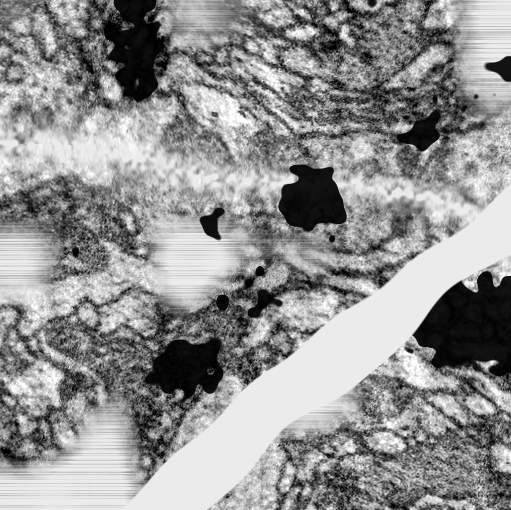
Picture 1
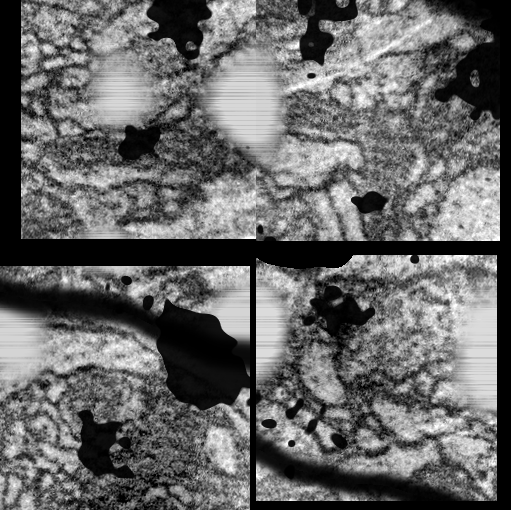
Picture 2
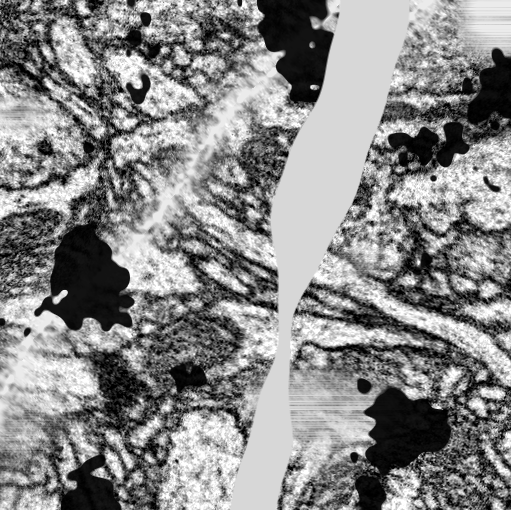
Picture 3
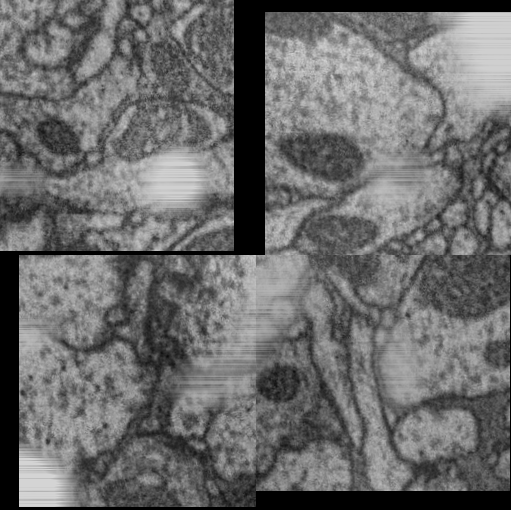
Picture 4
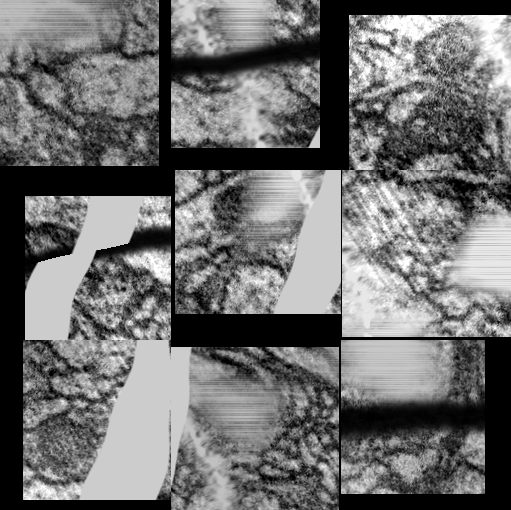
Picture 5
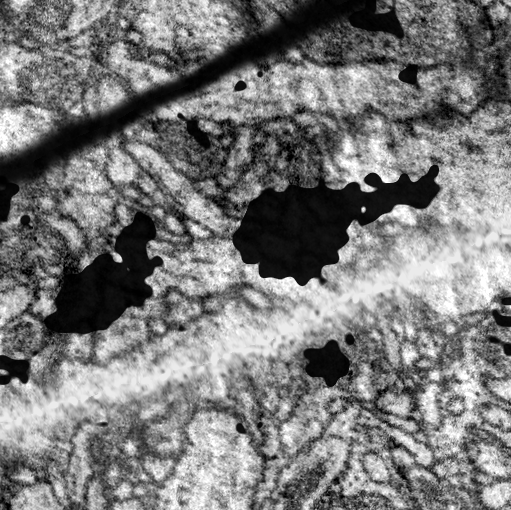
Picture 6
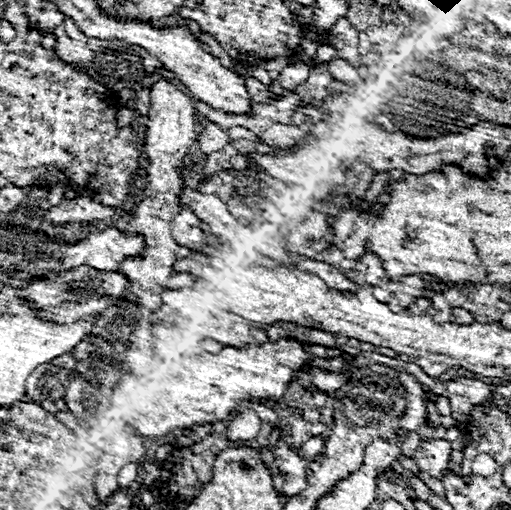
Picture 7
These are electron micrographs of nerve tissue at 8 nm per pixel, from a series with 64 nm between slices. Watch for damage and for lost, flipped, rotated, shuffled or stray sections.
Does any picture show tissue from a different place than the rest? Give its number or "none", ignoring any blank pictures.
4

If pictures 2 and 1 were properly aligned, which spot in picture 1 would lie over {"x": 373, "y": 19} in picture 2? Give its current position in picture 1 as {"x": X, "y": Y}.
{"x": 125, "y": 255}

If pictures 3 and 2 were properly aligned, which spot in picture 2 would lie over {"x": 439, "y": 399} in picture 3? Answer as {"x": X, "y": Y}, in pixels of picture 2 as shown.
{"x": 143, "y": 411}

